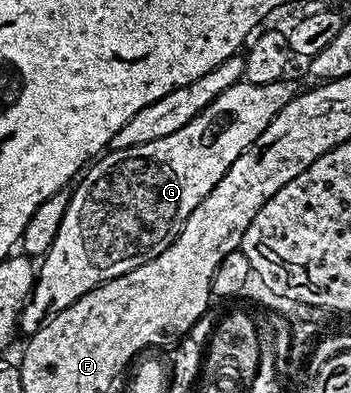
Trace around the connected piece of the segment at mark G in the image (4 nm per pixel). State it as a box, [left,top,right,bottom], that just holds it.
[17,80,296,336]

